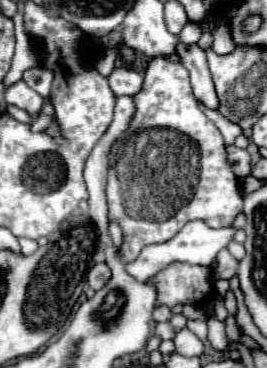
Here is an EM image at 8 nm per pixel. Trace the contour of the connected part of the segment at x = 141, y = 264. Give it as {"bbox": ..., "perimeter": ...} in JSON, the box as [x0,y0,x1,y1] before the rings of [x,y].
{"bbox":[126,214,246,282],"perimeter":[[[240,214],[232,226],[228,228],[220,228],[220,230],[214,230],[214,228],[208,228],[202,220],[194,220],[190,224],[186,224],[174,238],[162,242],[162,244],[150,244],[146,246],[140,256],[126,264],[128,272],[138,280],[138,282],[148,282],[150,278],[154,278],[158,272],[162,272],[166,266],[174,264],[174,262],[186,262],[186,264],[194,264],[194,266],[210,266],[212,260],[216,258],[216,254],[228,246],[228,242],[234,238],[234,232],[244,228],[246,226],[246,216]]]}

